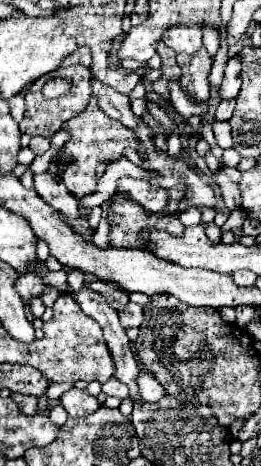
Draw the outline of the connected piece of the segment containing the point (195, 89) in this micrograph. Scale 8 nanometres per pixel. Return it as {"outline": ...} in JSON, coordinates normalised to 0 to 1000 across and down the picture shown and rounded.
{"outline":[[[770,103],[762,112],[747,112],[747,120],[716,120],[709,112],[678,116],[678,137],[693,142],[701,159],[693,159],[693,189],[701,197],[755,215],[755,219],[785,219],[801,210],[801,155],[808,155],[808,137],[816,137],[816,124],[808,116]]]}

